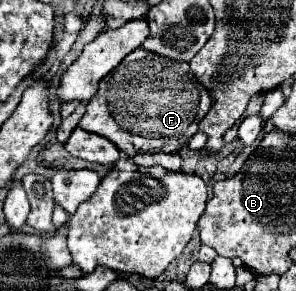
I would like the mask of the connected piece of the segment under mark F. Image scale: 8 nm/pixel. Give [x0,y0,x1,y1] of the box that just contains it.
[79,47,211,157]

